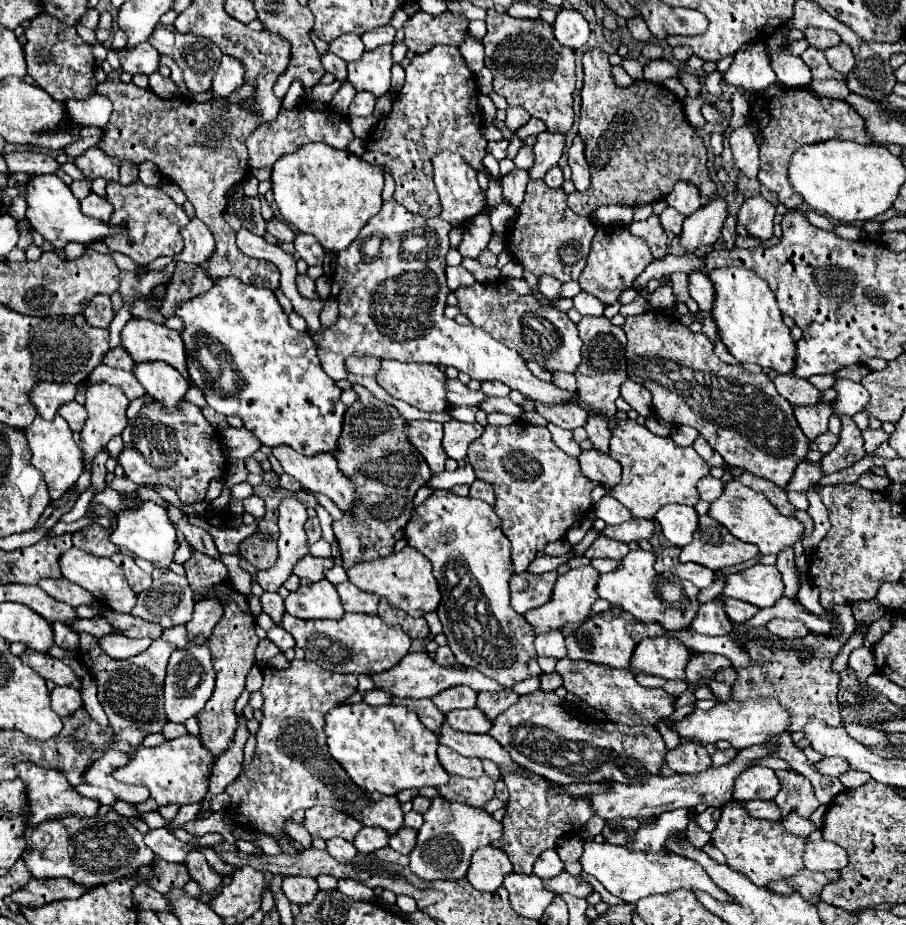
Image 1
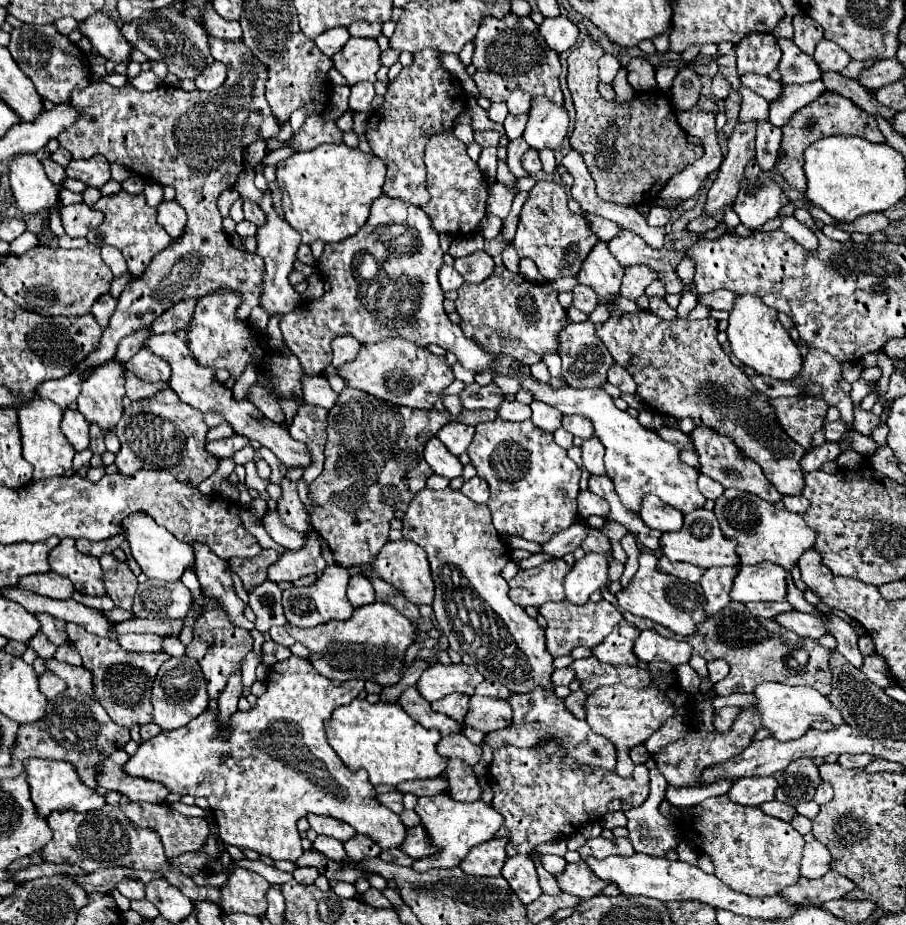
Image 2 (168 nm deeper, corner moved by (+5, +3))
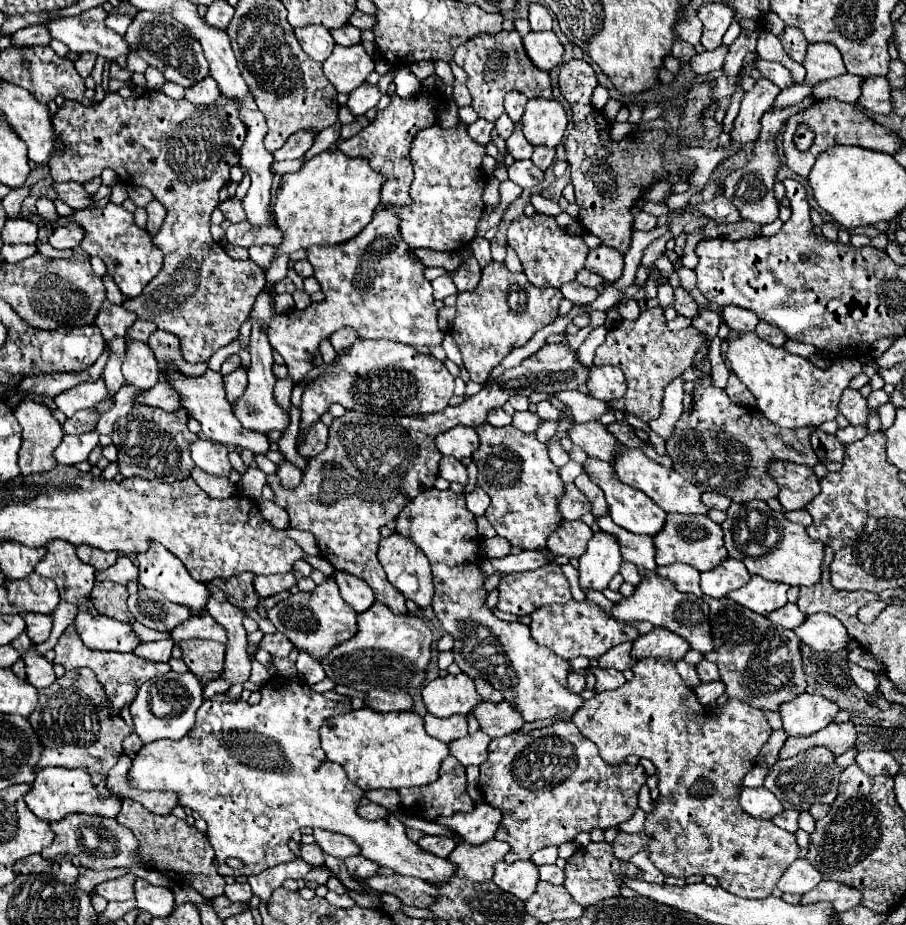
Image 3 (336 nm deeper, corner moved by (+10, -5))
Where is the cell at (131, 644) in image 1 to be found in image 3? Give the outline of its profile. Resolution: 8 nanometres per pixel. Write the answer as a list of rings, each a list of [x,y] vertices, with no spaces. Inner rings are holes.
[[[172,638],[160,640],[160,642],[142,642],[134,650],[134,654],[152,662],[168,662],[172,658],[172,646],[174,646]]]

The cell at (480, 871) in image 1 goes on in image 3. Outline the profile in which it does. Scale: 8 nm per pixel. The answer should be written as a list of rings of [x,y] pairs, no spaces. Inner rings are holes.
[[[488,840],[480,846],[458,844],[454,852],[448,856],[448,860],[458,866],[458,872],[456,872],[458,878],[486,882],[494,874],[494,864],[504,860],[508,852],[510,852],[510,846],[506,842]]]

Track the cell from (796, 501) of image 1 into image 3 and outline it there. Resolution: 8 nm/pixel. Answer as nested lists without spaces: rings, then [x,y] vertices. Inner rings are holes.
[[[794,510],[794,512],[786,512],[786,518],[790,522],[798,522],[802,526],[810,526],[812,524],[812,516],[806,510]]]

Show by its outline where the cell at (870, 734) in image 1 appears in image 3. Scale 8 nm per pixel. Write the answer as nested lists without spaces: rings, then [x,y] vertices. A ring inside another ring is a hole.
[[[800,694],[796,700],[782,704],[780,716],[790,736],[808,736],[826,728],[840,712],[838,704],[820,694]]]

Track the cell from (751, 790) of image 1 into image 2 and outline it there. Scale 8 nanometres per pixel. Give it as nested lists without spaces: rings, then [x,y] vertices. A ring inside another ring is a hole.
[[[773,776],[767,778],[739,778],[733,782],[731,790],[727,792],[727,796],[743,806],[759,806],[763,802],[769,802],[775,798],[775,790],[777,790],[777,780]]]

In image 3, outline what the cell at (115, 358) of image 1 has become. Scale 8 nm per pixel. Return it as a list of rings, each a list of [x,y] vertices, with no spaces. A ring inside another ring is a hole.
[[[136,320],[134,324],[132,324],[132,328],[130,328],[130,332],[128,332],[128,336],[126,338],[134,338],[134,340],[140,340],[140,342],[148,342],[148,338],[150,338],[150,334],[152,332],[156,332],[158,330],[158,326],[156,324],[152,324],[152,322],[142,322],[142,320]]]

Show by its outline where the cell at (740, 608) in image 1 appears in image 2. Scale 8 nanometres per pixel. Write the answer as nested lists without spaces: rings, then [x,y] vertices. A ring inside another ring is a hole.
[[[747,602],[745,606],[747,606],[747,610],[749,610],[753,616],[759,616],[759,618],[773,618],[773,616],[777,616],[779,612],[791,610],[791,606],[789,606],[787,602],[775,602],[775,604],[763,604],[763,602]]]

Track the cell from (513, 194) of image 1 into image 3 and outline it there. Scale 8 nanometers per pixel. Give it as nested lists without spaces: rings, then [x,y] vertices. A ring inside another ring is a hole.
[[[516,122],[516,128],[512,132],[512,136],[506,140],[506,148],[510,150],[510,156],[514,160],[528,160],[532,156],[532,144],[524,138],[522,134],[522,124]]]

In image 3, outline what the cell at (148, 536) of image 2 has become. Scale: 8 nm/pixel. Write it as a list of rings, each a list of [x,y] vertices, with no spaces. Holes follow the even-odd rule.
[[[152,544],[146,554],[138,554],[138,562],[140,562],[138,564],[138,568],[140,568],[138,582],[144,588],[154,588],[154,590],[162,592],[170,602],[186,606],[194,616],[200,616],[206,610],[206,600],[210,598],[210,590],[206,588],[206,584],[196,582],[186,572],[186,566],[176,556],[170,556],[170,552],[166,552],[166,548],[162,548],[160,544]]]

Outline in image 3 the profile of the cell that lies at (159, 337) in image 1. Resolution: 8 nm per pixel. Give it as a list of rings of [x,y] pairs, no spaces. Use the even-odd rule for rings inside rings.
[[[168,368],[162,376],[182,396],[182,406],[188,410],[188,414],[202,424],[202,434],[206,438],[220,442],[224,446],[232,446],[232,448],[240,446],[254,454],[264,454],[270,450],[270,442],[266,436],[262,436],[258,432],[246,432],[246,428],[242,428],[242,424],[238,424],[238,420],[234,420],[234,414],[230,412],[230,402],[226,400],[222,374],[208,368],[206,374],[202,374],[198,378],[186,378],[186,376],[178,374],[174,368]]]

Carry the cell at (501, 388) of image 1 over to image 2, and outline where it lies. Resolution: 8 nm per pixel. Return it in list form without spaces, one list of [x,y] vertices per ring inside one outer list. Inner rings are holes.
[[[495,376],[493,382],[495,382],[495,386],[501,388],[501,392],[503,392],[505,396],[519,392],[519,384],[515,384],[515,380],[511,380],[511,378],[507,378],[507,376]]]

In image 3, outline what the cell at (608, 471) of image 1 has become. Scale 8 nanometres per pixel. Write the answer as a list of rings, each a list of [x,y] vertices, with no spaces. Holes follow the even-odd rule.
[[[604,516],[602,520],[598,520],[600,530],[610,532],[612,536],[616,536],[622,544],[622,554],[626,562],[636,564],[642,572],[654,572],[656,570],[656,562],[654,562],[654,542],[650,536],[636,536],[632,532],[622,532],[622,528],[614,526],[610,516]]]

